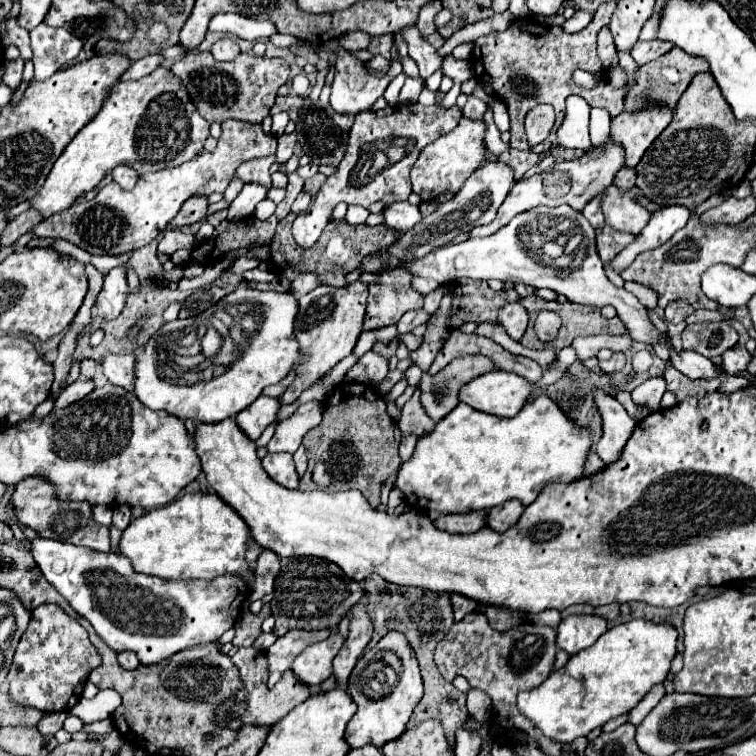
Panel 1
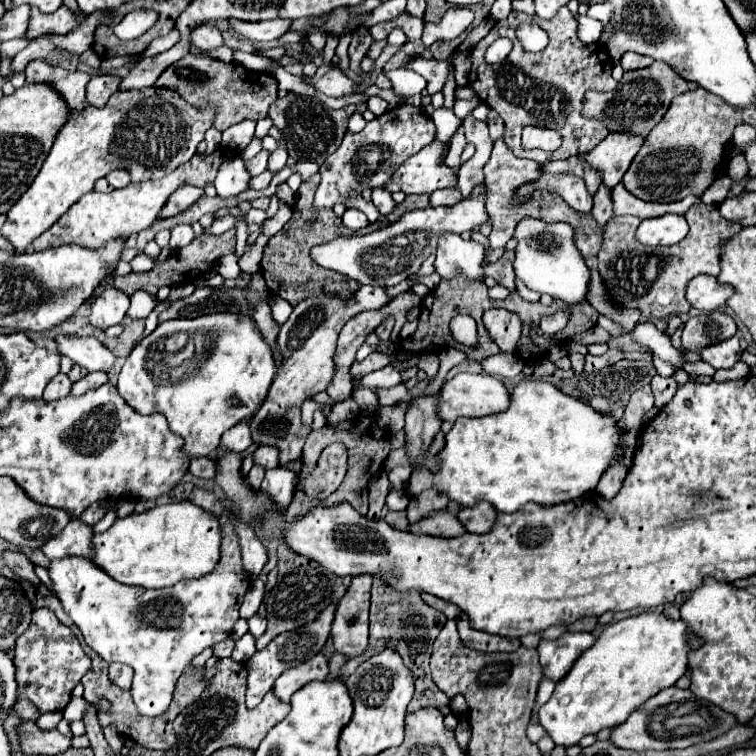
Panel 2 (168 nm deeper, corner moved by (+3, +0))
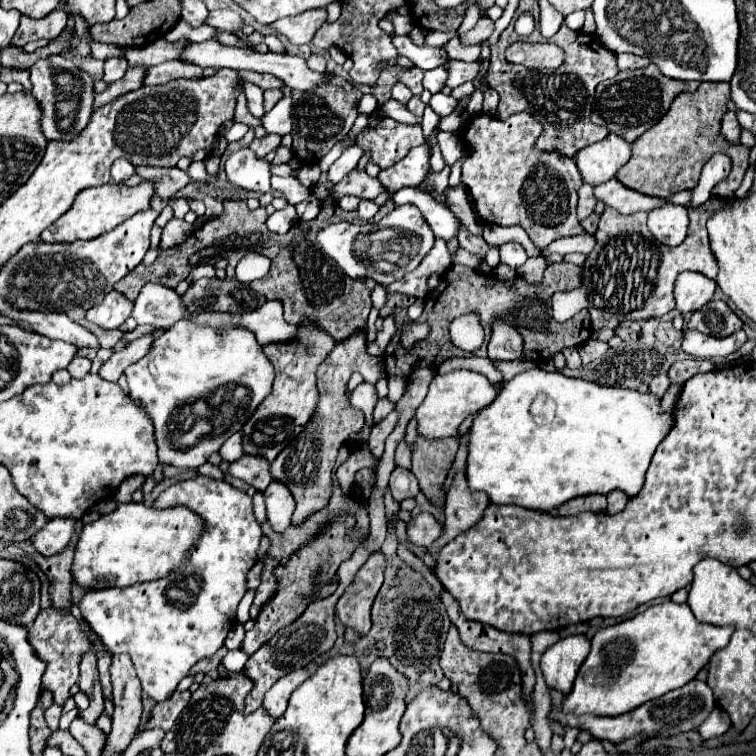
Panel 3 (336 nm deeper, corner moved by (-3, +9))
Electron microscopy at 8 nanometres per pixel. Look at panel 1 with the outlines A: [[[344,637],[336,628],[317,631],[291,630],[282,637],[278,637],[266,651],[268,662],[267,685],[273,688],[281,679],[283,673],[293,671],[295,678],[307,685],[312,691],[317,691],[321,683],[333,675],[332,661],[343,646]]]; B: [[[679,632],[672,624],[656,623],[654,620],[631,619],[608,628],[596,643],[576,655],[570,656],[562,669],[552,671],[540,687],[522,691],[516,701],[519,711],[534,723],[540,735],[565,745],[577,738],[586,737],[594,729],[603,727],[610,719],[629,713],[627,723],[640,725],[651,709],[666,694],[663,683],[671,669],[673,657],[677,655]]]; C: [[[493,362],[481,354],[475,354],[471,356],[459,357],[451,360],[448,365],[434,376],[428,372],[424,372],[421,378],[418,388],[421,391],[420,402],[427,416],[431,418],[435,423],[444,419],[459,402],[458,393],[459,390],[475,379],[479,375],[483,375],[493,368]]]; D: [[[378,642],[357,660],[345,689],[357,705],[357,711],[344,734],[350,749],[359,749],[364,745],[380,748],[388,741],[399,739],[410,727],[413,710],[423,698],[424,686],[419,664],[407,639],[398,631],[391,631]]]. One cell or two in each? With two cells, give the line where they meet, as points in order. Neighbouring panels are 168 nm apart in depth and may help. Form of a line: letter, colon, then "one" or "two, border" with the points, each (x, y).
A: two, border (332, 628), (326, 638), (307, 646), (292, 661), (290, 670)
B: two, border (662, 684), (656, 684), (629, 713)
C: one
D: one

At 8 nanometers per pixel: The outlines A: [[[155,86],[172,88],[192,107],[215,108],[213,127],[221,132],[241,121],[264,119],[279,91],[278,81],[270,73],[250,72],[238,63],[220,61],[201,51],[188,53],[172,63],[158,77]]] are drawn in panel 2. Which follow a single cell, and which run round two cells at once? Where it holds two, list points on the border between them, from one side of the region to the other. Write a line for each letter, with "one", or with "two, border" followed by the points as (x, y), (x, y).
A: one

